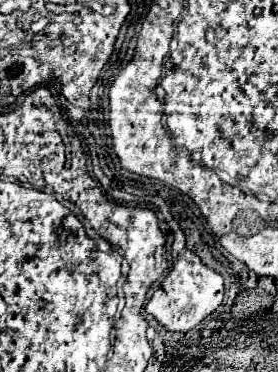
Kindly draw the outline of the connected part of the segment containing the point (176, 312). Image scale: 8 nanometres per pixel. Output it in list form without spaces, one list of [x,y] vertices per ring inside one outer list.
[[[160,197],[160,212],[163,215],[171,235],[173,235],[173,247],[171,247],[171,271],[159,285],[159,289],[153,293],[151,301],[145,305],[145,311],[153,315],[165,329],[185,333],[199,325],[207,315],[211,315],[223,301],[223,277],[205,267],[195,253],[191,253],[185,247],[185,235],[179,227],[179,223],[172,218],[169,205]]]

